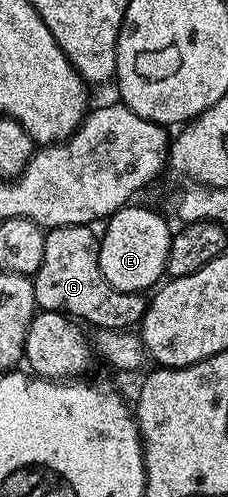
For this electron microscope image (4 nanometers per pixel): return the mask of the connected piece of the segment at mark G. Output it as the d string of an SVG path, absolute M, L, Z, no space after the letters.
M68 225L51 227L46 231L44 257L38 271L32 276L35 304L41 310L68 315L83 324L91 323L90 327L94 329L125 331L137 328L146 312L147 296L115 291L108 281L104 281L98 260L99 236L94 230L90 225Z

